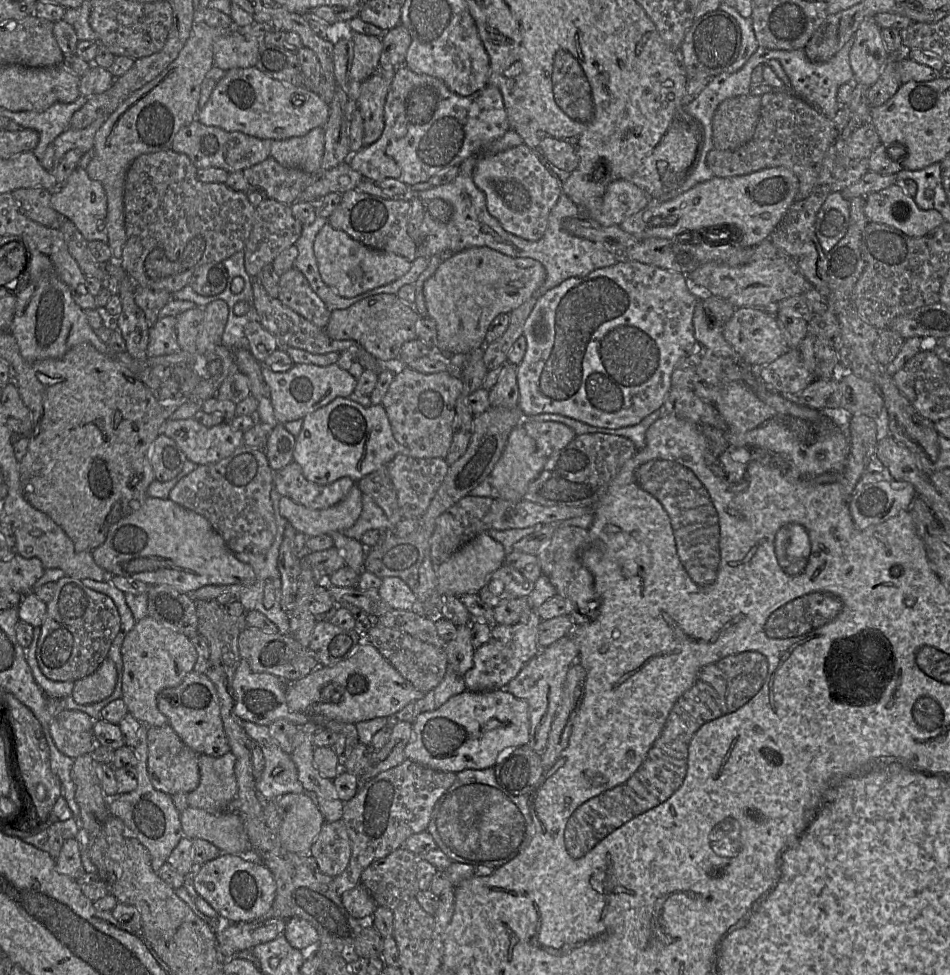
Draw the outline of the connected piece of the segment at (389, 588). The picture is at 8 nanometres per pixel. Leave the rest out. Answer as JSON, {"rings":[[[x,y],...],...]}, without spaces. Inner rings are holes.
{"rings":[[[399,577],[382,578],[377,591],[392,609],[411,610],[425,616],[424,605],[418,603],[411,588]]]}

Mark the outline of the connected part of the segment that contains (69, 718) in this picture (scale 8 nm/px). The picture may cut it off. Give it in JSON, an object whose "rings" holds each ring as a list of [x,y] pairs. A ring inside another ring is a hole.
{"rings":[[[62,710],[49,724],[48,733],[57,749],[70,758],[91,755],[98,745],[93,733],[95,719],[78,710]]]}

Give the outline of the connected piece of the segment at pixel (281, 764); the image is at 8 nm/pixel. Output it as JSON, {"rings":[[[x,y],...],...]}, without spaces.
{"rings":[[[243,722],[243,728],[250,739],[261,747],[264,755],[265,765],[256,781],[258,791],[269,800],[287,793],[305,793],[315,801],[315,794],[305,790],[300,782],[290,754],[271,736],[268,726]]]}

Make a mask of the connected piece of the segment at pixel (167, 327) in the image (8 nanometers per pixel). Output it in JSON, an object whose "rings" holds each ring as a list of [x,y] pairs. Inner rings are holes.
{"rings":[[[168,316],[158,319],[149,329],[147,357],[171,355],[182,351],[177,339],[177,318]]]}

